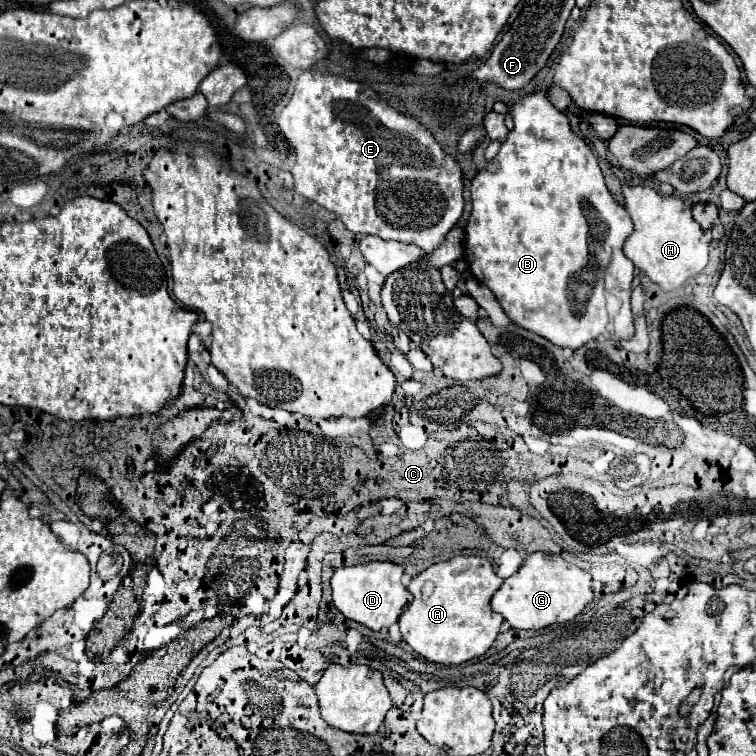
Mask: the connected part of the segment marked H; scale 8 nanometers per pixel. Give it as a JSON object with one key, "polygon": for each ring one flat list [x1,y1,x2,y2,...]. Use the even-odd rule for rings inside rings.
{"polygon":[[623,187,625,207,635,223,633,235,625,241,623,253,663,291,679,289,689,277,699,275,707,265,709,245,701,241,703,229,695,223,691,209,679,197,661,195,651,187]]}

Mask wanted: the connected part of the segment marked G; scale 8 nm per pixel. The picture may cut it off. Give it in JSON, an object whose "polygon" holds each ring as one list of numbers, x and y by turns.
{"polygon":[[531,553,521,569,503,581,491,599,493,611,501,613,505,621,515,629,543,629,575,619,583,607,593,599,591,573,581,567,573,567,561,555]]}

